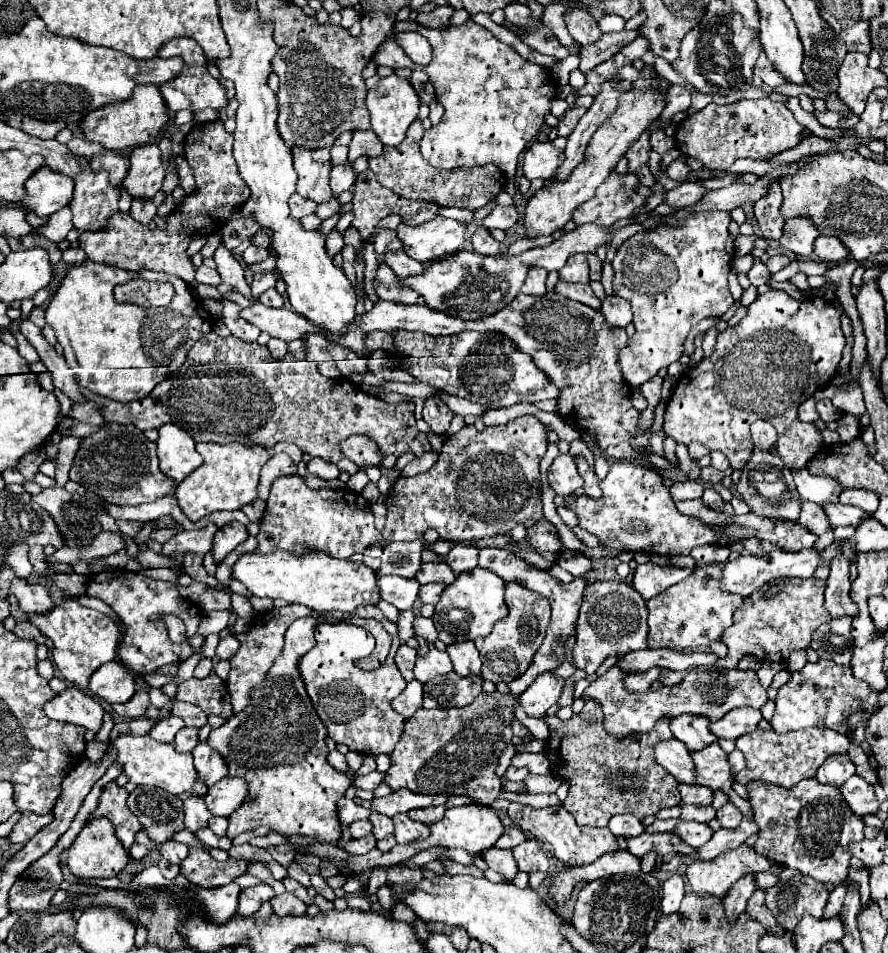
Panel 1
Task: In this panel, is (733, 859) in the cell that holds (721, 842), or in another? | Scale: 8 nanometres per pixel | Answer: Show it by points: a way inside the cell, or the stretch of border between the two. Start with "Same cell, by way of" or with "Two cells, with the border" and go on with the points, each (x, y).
Two cells, with the border (687, 867), (697, 861), (713, 860), (720, 854), (726, 853), (726, 850), (735, 850), (742, 844), (745, 844)

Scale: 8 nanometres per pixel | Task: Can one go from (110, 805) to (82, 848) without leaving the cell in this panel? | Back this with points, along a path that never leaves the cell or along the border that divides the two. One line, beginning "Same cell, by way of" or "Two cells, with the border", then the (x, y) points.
Two cells, with the border (88, 821), (100, 818), (110, 821), (115, 837), (122, 843), (123, 849), (128, 854)

